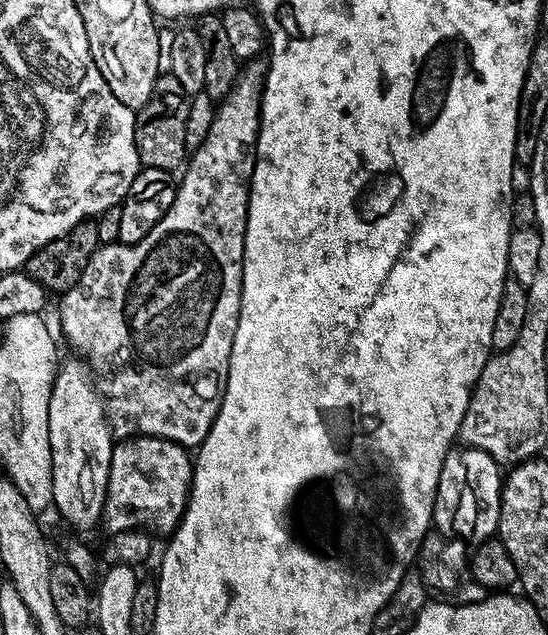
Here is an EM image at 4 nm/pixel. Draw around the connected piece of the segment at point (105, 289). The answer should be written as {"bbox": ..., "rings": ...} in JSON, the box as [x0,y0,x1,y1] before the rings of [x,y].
{"bbox":[59,59,268,450],"rings":[[[262,59],[246,61],[239,69],[239,77],[229,94],[218,105],[213,118],[213,126],[209,126],[209,134],[200,148],[190,153],[185,164],[185,171],[177,184],[173,198],[173,206],[167,213],[141,238],[139,244],[105,244],[98,248],[89,258],[81,278],[69,291],[62,293],[59,304],[59,324],[63,327],[63,336],[71,343],[72,353],[78,354],[91,370],[99,397],[103,400],[103,409],[107,415],[107,423],[111,426],[111,435],[115,438],[133,436],[156,436],[162,440],[171,440],[174,444],[182,444],[188,450],[198,449],[199,444],[209,434],[213,422],[219,413],[219,407],[225,394],[227,375],[229,374],[229,354],[233,350],[233,338],[237,334],[237,318],[241,310],[241,290],[243,289],[243,251],[245,250],[245,226],[247,225],[247,207],[251,189],[249,181],[255,169],[255,147],[259,137],[259,119],[261,118],[261,98],[263,83],[267,81],[268,65]]]}

